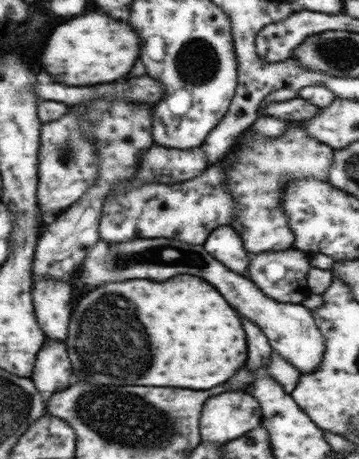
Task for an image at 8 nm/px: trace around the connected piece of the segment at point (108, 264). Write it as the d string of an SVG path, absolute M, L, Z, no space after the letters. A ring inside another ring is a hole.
M139 238L123 241L123 243L105 243L99 239L87 251L77 272L78 281L83 281L85 285L93 285L95 288L113 281L125 281L125 279L163 281L183 273L203 277L205 281L215 285L215 289L227 299L227 303L231 303L231 307L235 307L243 317L253 321L265 333L272 349L275 349L302 375L313 373L321 365L325 353L325 338L317 328L311 310L303 307L303 304L279 303L263 295L255 287L255 283L251 283L243 275L229 271L223 263L219 263L209 253L205 253L203 247L173 241L173 239Z

